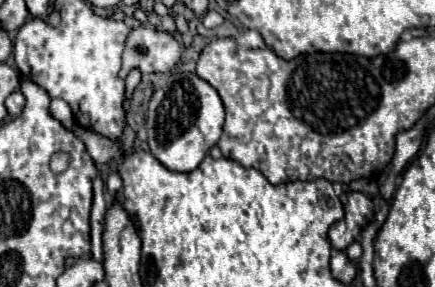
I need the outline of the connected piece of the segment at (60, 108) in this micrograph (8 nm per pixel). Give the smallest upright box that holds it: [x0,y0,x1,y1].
[50,98,74,129]

